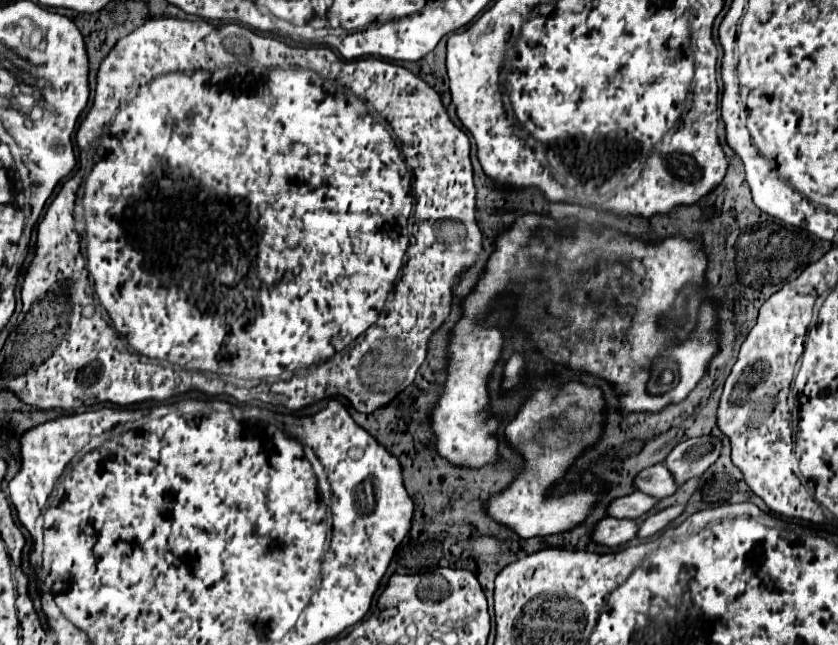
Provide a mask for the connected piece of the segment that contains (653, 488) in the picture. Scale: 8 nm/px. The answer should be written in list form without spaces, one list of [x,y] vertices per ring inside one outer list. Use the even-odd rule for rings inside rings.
[[[660,463],[660,465],[654,465],[654,467],[640,471],[636,477],[636,487],[642,493],[648,493],[648,495],[662,499],[662,497],[670,497],[672,493],[676,493],[678,483],[674,481],[674,477],[666,469],[666,465]]]

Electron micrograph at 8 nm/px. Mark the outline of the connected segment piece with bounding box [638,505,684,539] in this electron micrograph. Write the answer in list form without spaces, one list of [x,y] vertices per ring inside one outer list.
[[[676,505],[676,507],[668,507],[668,509],[664,509],[664,511],[658,511],[658,513],[650,515],[650,517],[646,517],[646,521],[640,525],[638,537],[646,539],[646,537],[652,537],[652,535],[664,531],[664,529],[666,529],[674,519],[678,519],[682,513],[684,513],[684,507],[678,507],[678,505]]]

